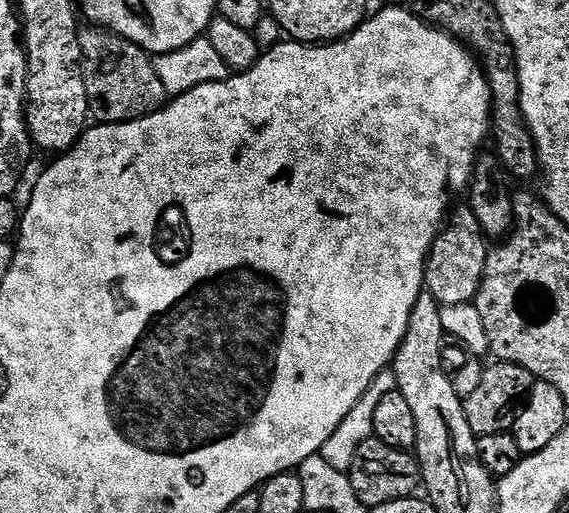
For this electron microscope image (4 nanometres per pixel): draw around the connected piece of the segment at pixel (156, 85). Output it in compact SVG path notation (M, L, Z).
M95 25L83 26L79 33L83 53L89 116L97 123L122 124L161 111L169 102L166 85L158 78L153 56L130 40Z

